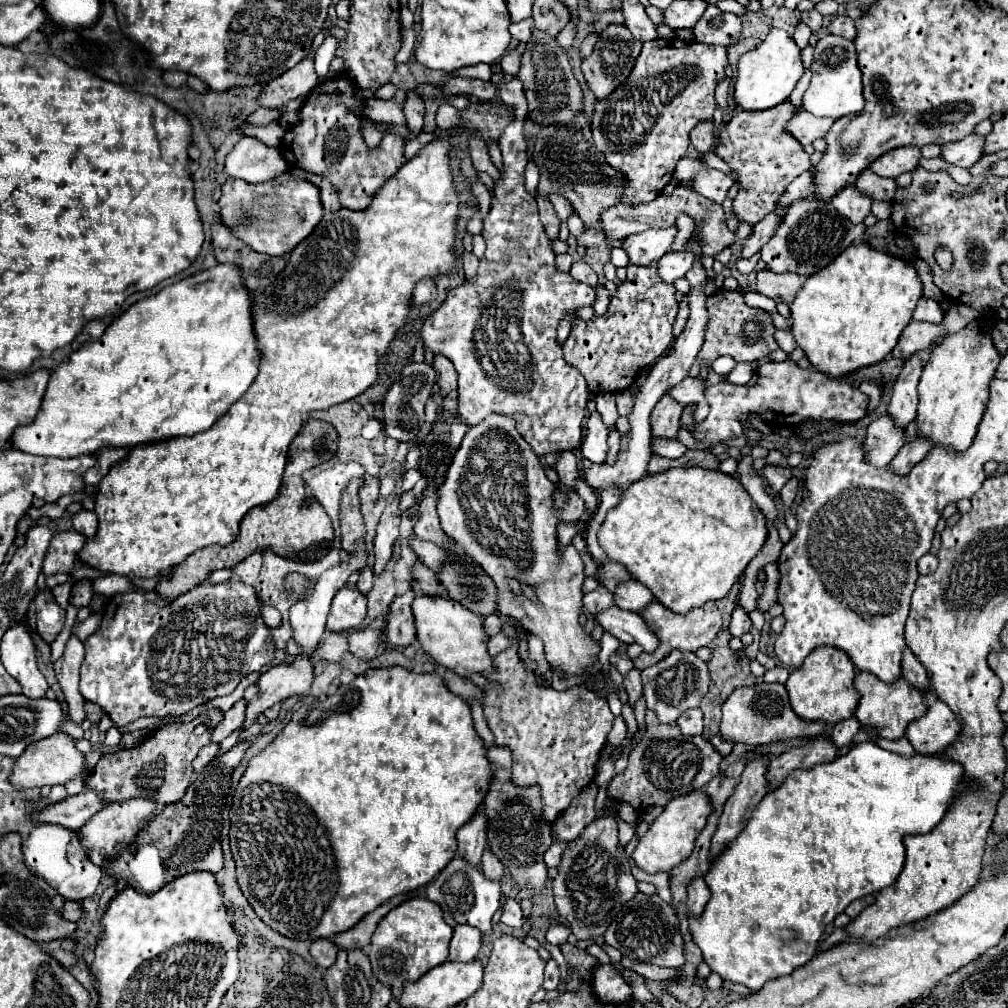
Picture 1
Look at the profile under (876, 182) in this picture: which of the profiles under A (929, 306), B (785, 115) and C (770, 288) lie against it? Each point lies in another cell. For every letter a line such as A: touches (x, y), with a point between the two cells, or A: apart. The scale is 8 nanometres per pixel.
A: apart
B: apart
C: apart

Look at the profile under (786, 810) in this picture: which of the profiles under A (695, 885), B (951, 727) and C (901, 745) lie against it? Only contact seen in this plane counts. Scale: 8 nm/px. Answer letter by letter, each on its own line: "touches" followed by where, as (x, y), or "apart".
A: touches (708, 898)
B: touches (927, 755)
C: touches (893, 752)

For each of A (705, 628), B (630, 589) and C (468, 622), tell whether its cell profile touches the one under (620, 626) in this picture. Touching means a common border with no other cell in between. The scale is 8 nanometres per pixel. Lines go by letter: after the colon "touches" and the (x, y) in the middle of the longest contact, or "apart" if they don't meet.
A: touches (652, 631)
B: touches (626, 609)
C: apart

